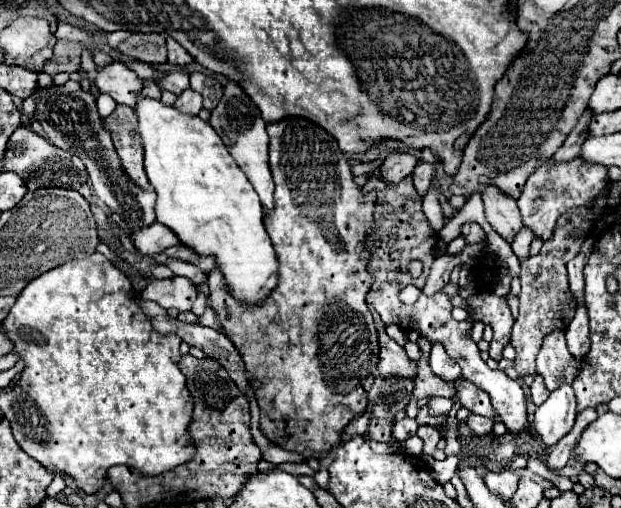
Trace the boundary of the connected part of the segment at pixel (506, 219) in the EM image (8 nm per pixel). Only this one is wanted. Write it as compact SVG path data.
M494 185L484 187L482 201L488 223L496 233L500 233L510 243L518 233L518 227L522 227L522 217L516 207L516 201Z

